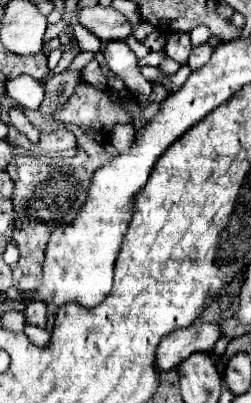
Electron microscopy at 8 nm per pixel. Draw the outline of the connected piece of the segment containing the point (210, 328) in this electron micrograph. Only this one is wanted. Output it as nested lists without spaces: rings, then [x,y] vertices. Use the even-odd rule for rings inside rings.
[[[194,322],[188,328],[174,330],[166,338],[162,338],[158,346],[156,354],[158,370],[168,372],[194,352],[210,352],[220,336],[222,328],[212,322]]]

